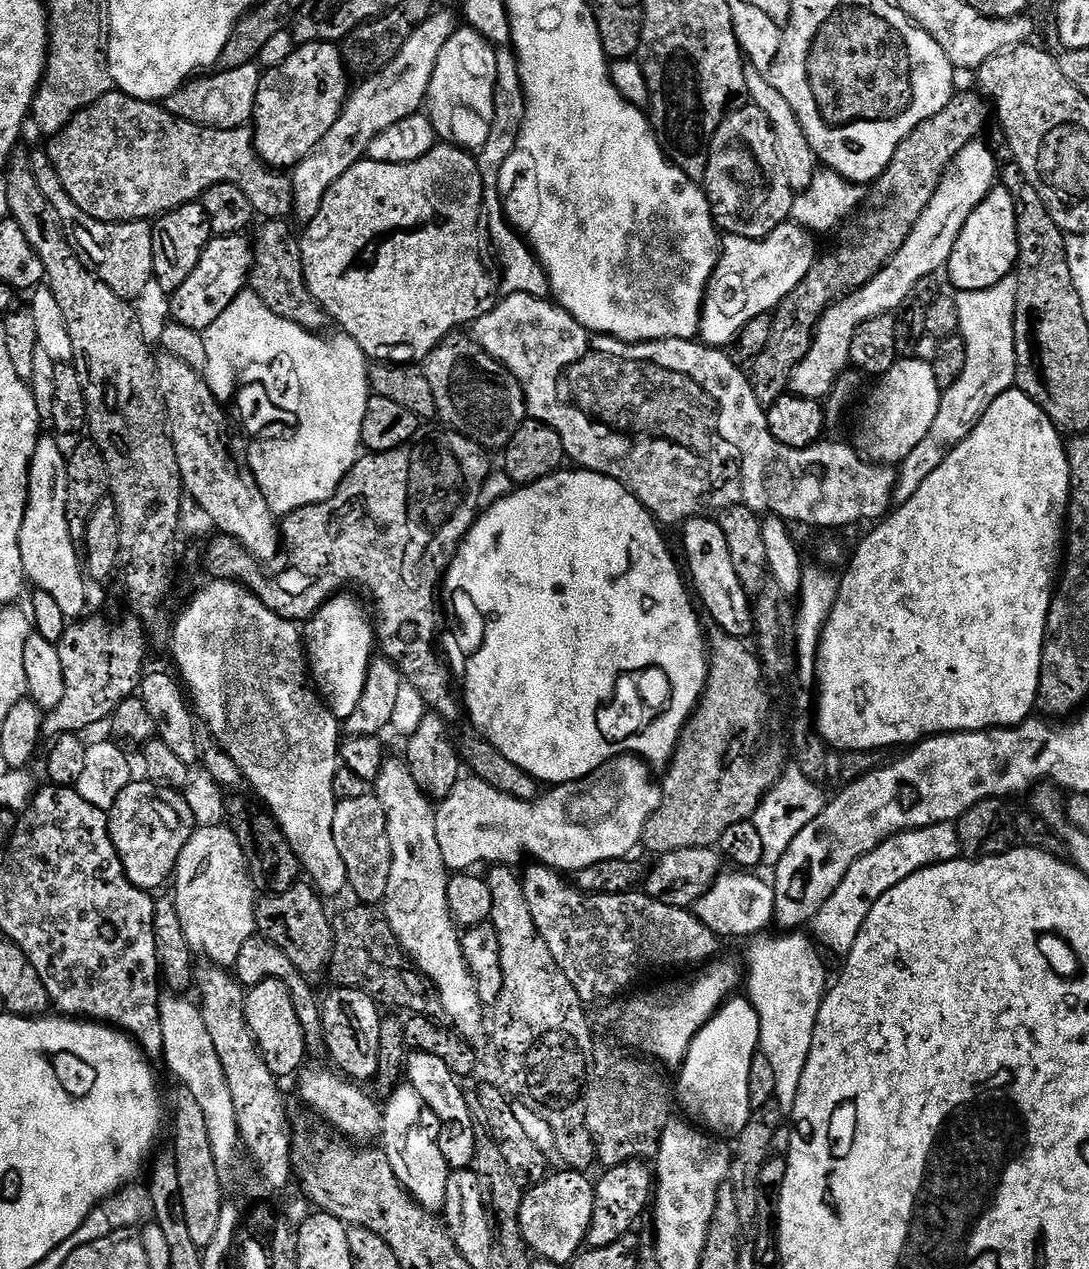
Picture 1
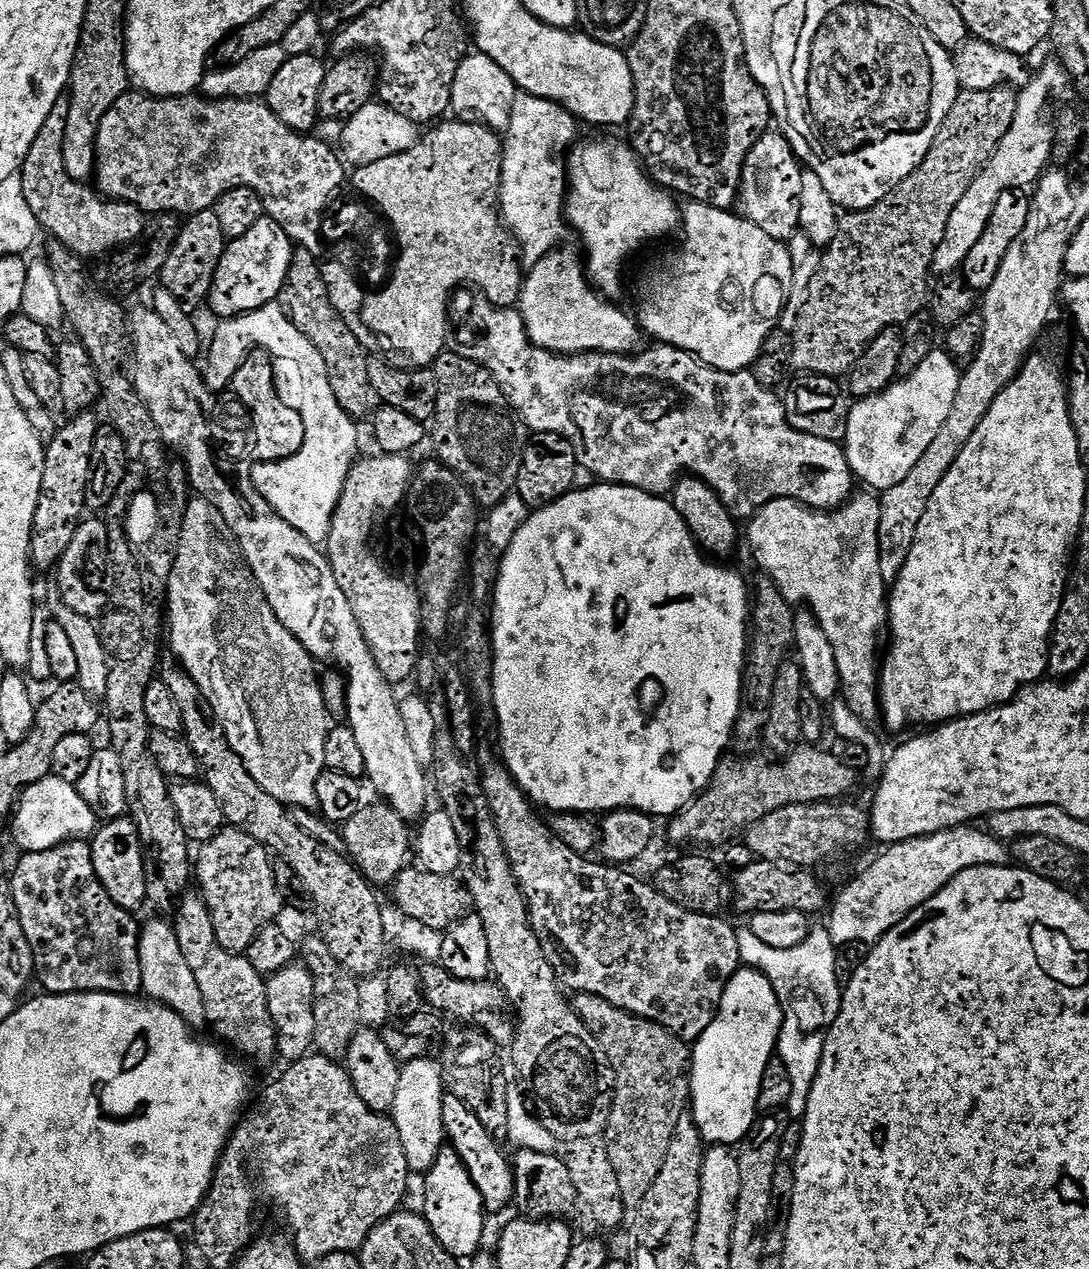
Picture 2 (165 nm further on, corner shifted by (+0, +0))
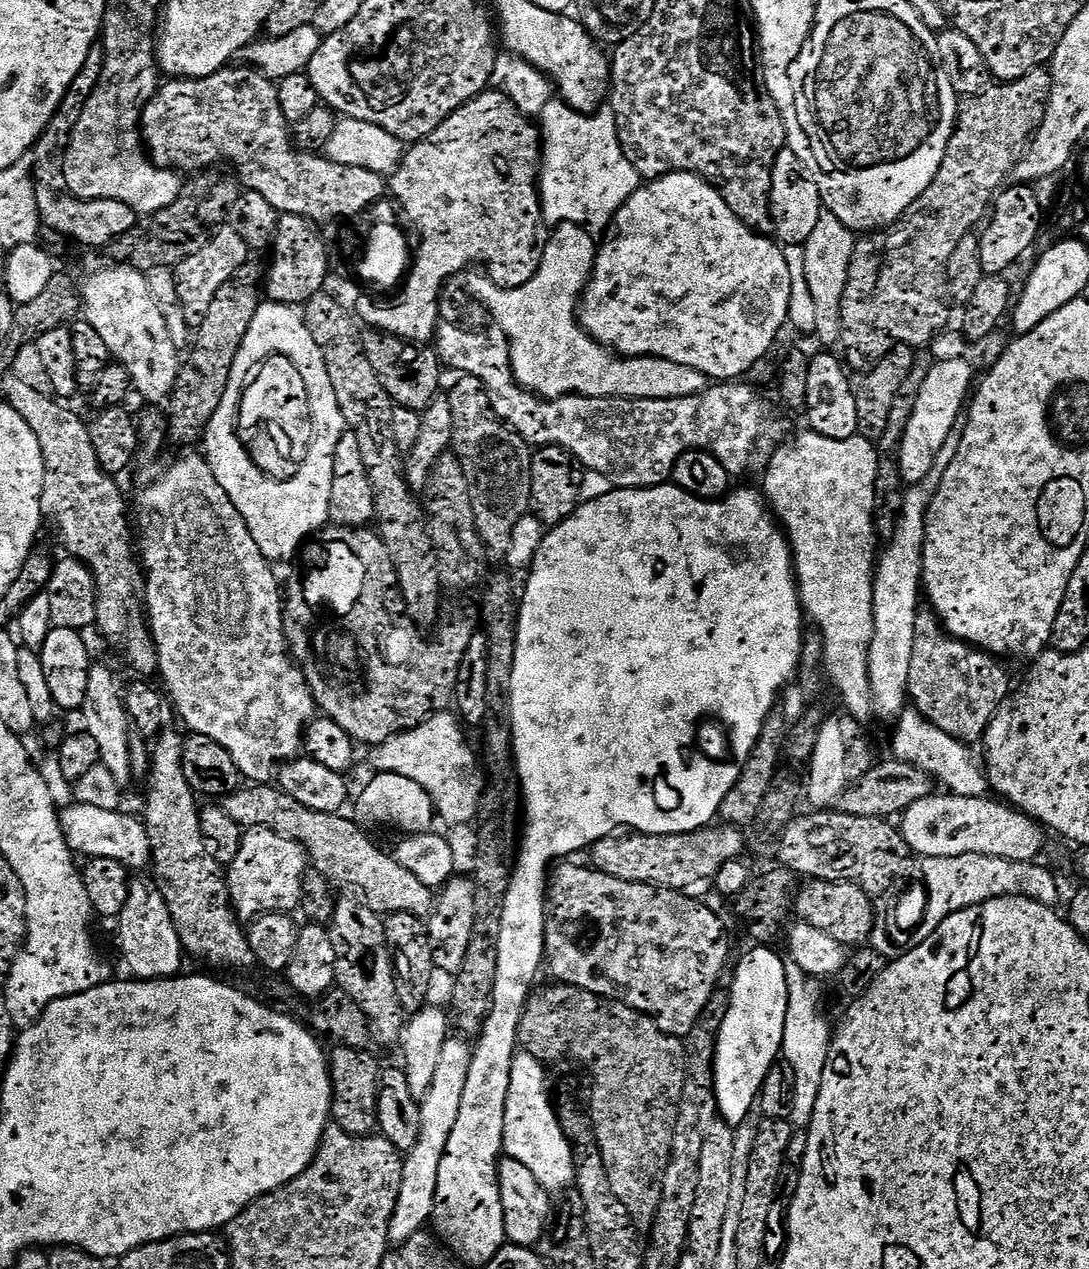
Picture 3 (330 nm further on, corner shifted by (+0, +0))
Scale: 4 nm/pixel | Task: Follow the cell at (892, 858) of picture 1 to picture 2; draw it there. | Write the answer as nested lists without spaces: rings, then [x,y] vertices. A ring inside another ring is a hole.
[[[957,826],[947,828],[941,832],[931,833],[929,836],[918,836],[901,844],[894,844],[883,849],[884,852],[865,872],[860,872],[840,892],[840,897],[831,905],[827,913],[826,927],[832,943],[837,946],[843,944],[865,944],[871,946],[885,936],[890,929],[896,927],[909,914],[917,911],[929,898],[940,891],[955,876],[971,868],[994,868],[1009,863],[1010,852],[1001,841],[983,827]]]

